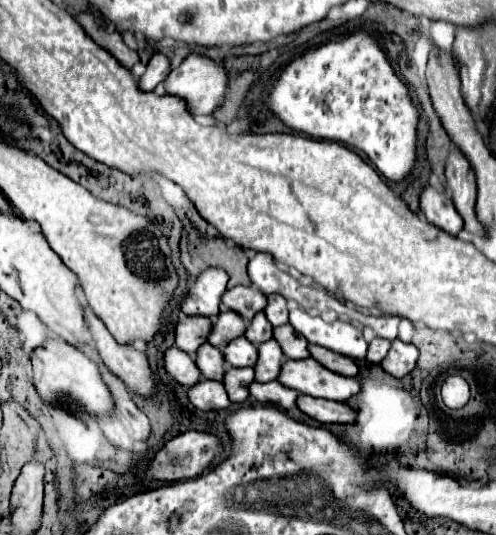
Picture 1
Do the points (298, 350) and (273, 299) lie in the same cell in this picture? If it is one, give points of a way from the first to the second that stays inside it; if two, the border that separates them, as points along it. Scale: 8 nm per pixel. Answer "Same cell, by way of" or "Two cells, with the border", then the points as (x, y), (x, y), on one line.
Two cells, with the border (273, 327), (283, 326), (284, 324), (289, 323)

